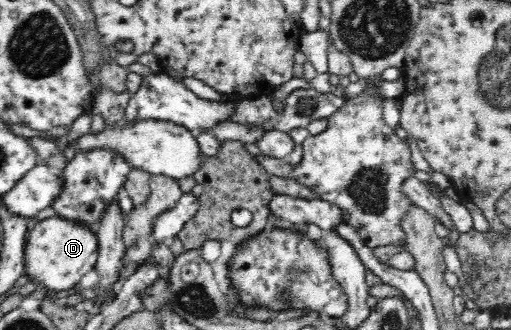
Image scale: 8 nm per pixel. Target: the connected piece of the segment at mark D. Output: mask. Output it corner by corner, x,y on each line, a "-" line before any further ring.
53,216
36,222
29,232
26,242
25,271
29,286
40,283
47,290
65,294
72,291
88,271
93,269
98,259
98,234
86,222

